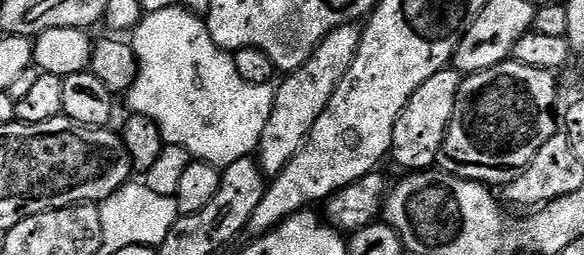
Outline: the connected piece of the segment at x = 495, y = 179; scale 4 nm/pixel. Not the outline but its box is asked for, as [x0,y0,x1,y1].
[439,59,558,187]

